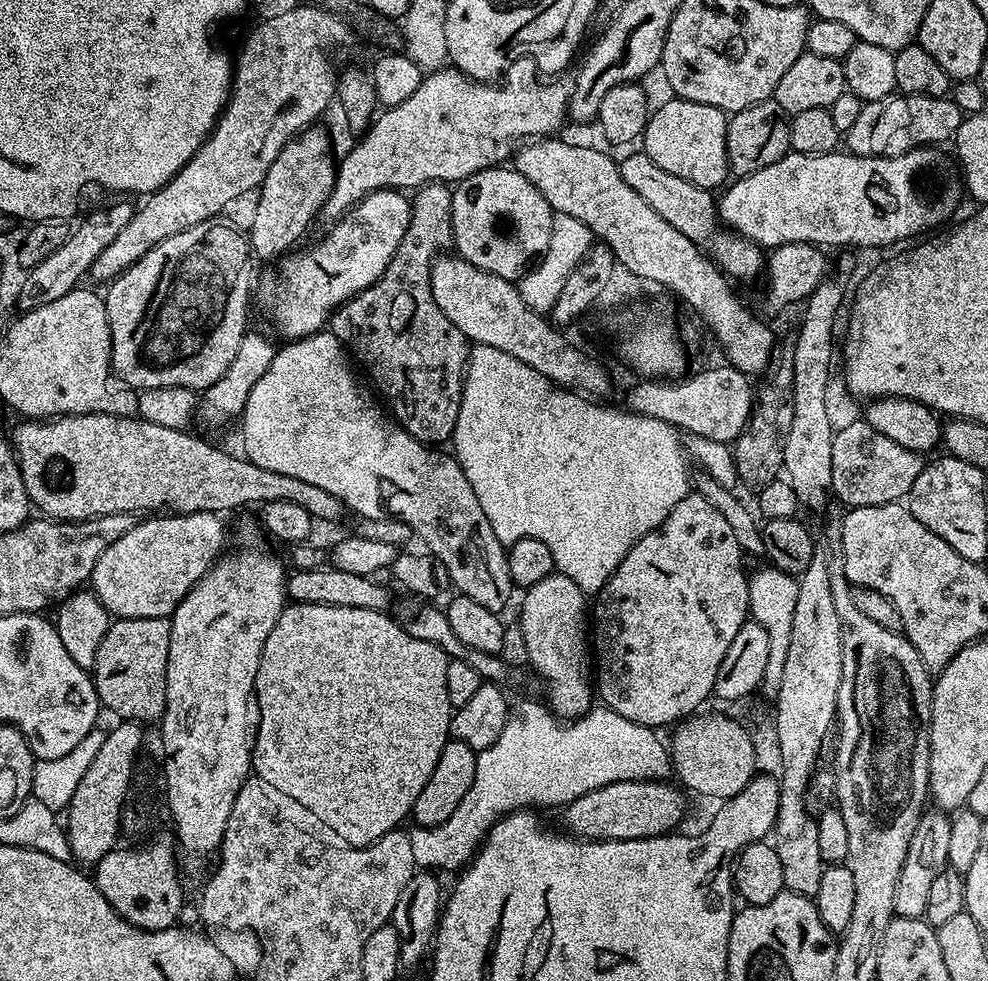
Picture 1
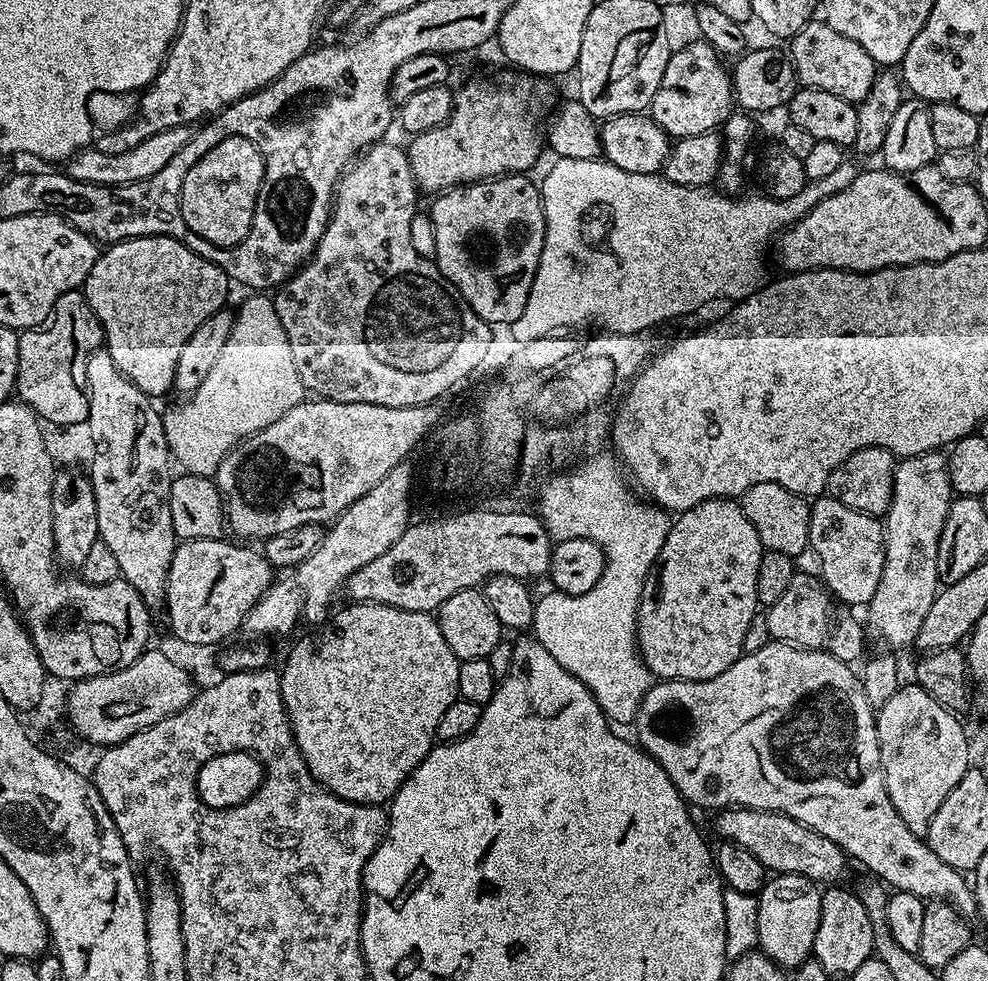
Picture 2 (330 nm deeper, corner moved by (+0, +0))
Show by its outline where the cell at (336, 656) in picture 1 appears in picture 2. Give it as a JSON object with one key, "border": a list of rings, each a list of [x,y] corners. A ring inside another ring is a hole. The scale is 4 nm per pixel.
{"border":[[[358,604],[347,605],[331,621],[332,632],[324,632],[317,640],[300,640],[288,652],[284,660],[284,668],[279,669],[280,693],[288,711],[288,722],[292,726],[292,733],[296,739],[298,750],[310,770],[310,774],[322,787],[333,792],[338,798],[349,800],[355,804],[379,804],[391,801],[404,779],[423,762],[428,753],[437,743],[436,731],[442,714],[458,698],[458,670],[460,659],[446,646],[446,638],[442,638],[442,630],[438,626],[435,615],[430,612],[411,612],[385,604]]]}

